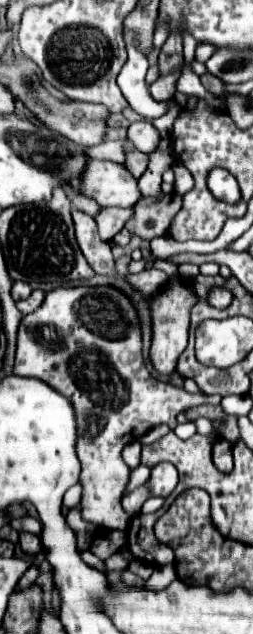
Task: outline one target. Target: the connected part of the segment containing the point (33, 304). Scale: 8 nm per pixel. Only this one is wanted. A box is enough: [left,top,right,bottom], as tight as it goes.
[16,289,44,315]

